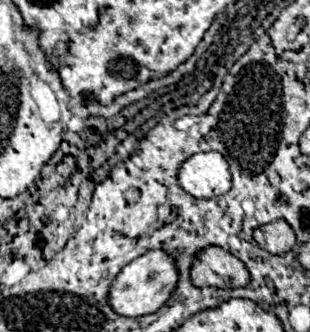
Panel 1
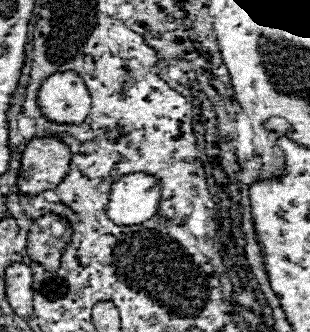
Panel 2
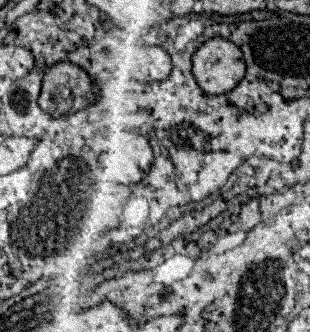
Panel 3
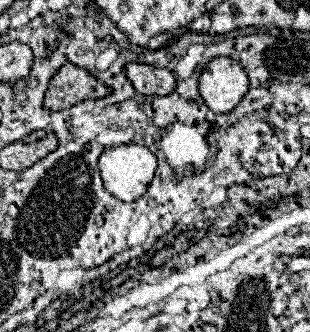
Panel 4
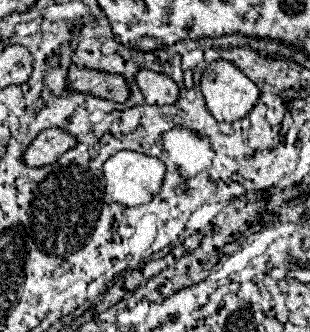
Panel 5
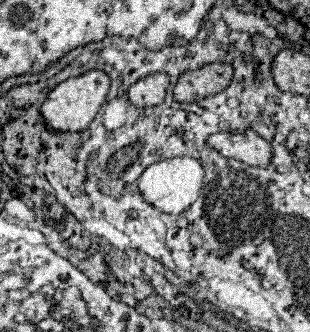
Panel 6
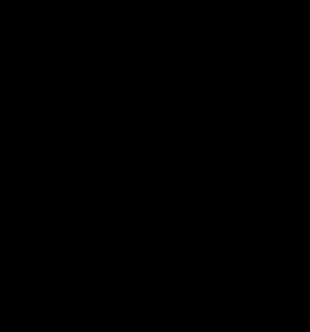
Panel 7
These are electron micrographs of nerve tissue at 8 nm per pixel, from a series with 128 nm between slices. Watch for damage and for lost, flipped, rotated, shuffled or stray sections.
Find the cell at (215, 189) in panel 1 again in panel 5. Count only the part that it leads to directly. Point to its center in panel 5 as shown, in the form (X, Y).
(132, 179)

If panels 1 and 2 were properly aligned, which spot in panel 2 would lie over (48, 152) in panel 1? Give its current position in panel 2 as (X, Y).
(221, 76)

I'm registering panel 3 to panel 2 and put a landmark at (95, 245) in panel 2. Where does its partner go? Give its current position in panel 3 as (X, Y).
(66, 132)

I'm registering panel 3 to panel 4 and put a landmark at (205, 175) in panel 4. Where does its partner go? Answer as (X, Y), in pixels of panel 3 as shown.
(210, 167)

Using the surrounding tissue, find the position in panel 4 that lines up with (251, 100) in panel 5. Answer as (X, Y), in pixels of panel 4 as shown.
(248, 97)

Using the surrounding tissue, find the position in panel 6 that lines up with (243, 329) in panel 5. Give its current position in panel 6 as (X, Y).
(67, 330)

